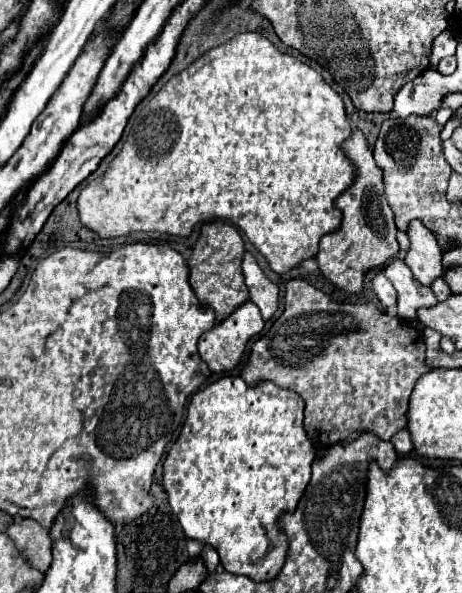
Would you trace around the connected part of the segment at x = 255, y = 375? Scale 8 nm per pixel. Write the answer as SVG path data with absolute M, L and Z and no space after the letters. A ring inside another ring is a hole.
M290 279L286 285L284 313L278 323L262 335L242 367L242 379L250 385L268 379L276 385L296 391L304 403L304 429L316 447L332 447L346 435L358 429L376 433L390 441L394 433L408 425L408 399L416 381L430 371L426 365L426 345L422 333L408 327L400 317L390 317L372 303L338 303L324 291L306 283L304 279Z

